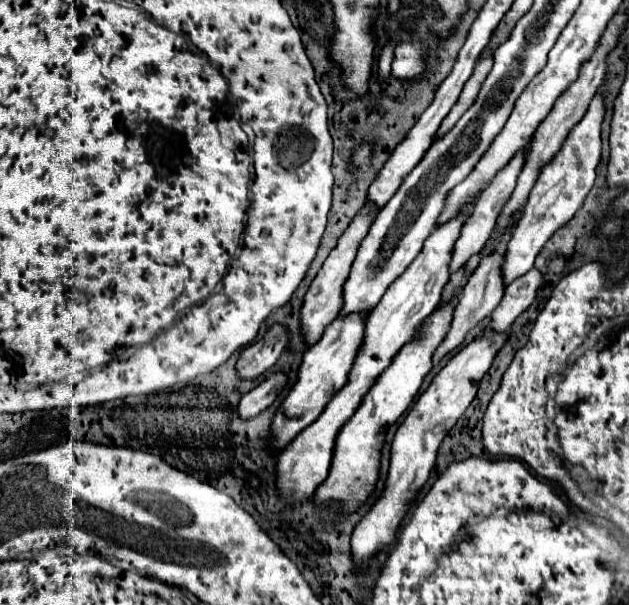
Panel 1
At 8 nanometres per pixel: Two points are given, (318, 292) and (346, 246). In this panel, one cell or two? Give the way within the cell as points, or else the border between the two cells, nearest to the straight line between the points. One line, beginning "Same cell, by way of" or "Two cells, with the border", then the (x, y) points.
Same cell, by way of (315, 288)

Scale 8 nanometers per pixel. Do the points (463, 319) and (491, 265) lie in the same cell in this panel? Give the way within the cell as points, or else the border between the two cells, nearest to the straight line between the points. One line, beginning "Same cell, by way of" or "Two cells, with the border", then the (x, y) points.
Same cell, by way of (482, 274)

